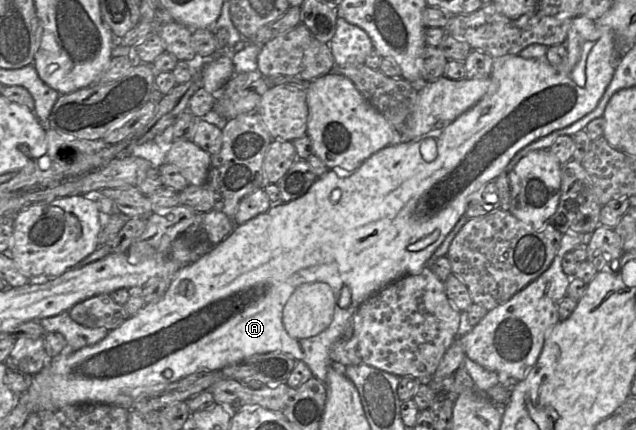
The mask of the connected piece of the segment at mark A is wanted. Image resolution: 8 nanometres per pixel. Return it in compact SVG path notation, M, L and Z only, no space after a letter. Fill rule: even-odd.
M578 16L572 20L567 39L563 44L566 47L567 55L562 64L558 66L551 65L546 58L526 59L519 55L506 55L494 58L493 69L490 75L490 87L487 93L479 102L460 115L445 129L431 131L411 141L389 145L372 155L351 173L328 169L326 174L317 178L301 197L288 203L271 206L267 212L259 214L242 225L235 226L232 232L208 253L191 264L182 267L170 280L166 292L160 299L145 304L137 314L128 317L120 326L109 331L104 339L77 351L49 358L46 366L31 377L28 390L17 397L18 402L22 402L29 412L36 413L54 412L67 405L75 404L118 405L130 411L130 405L138 397L144 397L152 391L160 391L169 383L175 382L198 370L221 370L228 365L239 363L254 355L270 352L282 352L290 355L296 361L304 362L311 370L313 376L326 385L327 373L333 364L330 359L330 349L365 299L393 281L405 275L416 274L425 267L435 250L442 244L459 219L464 216L468 204L473 204L472 201L467 203L468 196L478 191L488 182L495 181L502 173L506 173L508 164L521 149L556 130L570 126L597 107L613 78L617 62L619 61L620 55L616 45L615 34L610 28L599 26L596 21L585 16ZM315 281L328 284L333 292L335 305L332 320L328 327L316 336L293 338L286 332L282 323L284 305L296 288L304 283Z

